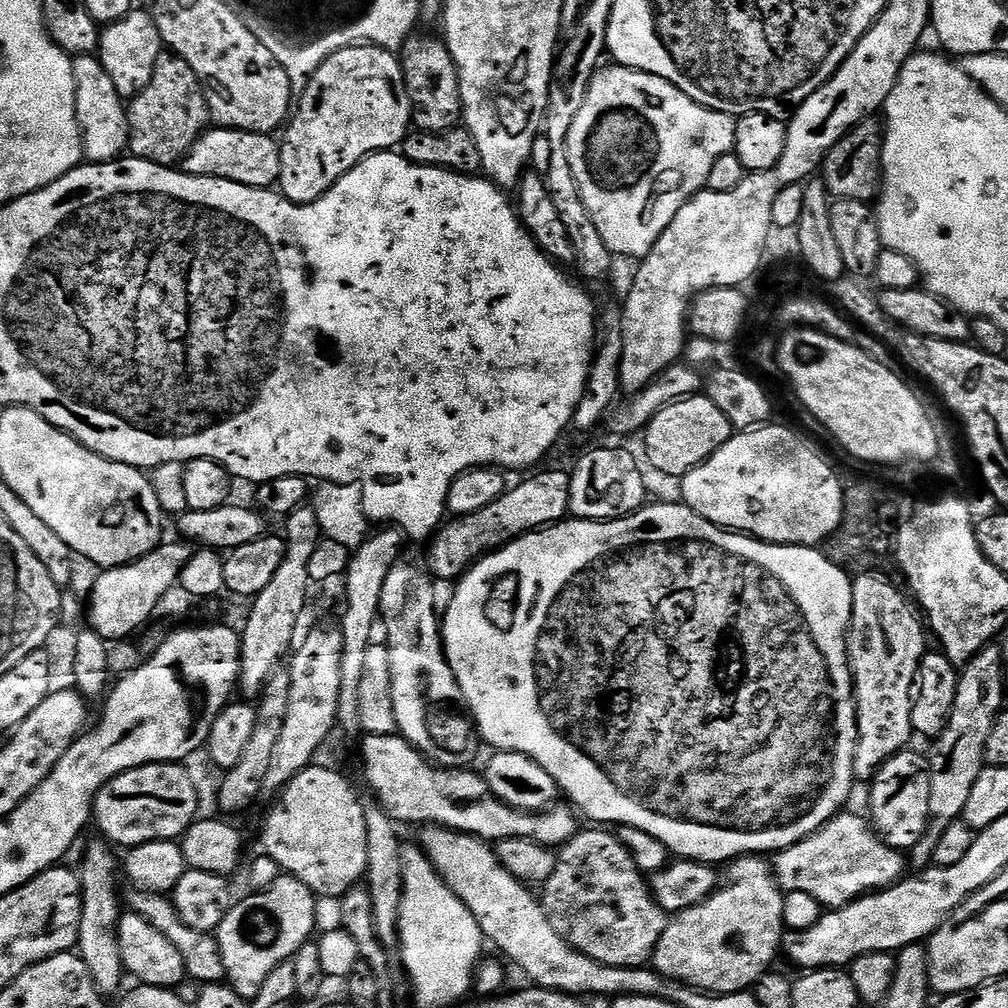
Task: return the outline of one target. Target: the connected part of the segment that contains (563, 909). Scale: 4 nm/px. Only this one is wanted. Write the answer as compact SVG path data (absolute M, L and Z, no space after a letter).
M596 830L600 832L584 832L577 831L576 835L563 845L556 852L556 865L554 866L554 874L550 874L550 878L542 886L542 903L544 905L544 913L546 918L550 918L550 926L554 926L554 930L558 930L558 934L568 943L575 952L581 952L586 958L590 958L595 964L605 964L606 966L614 966L615 968L642 968L651 961L654 950L658 946L658 942L664 933L664 927L668 925L669 917L663 908L657 904L656 899L652 896L649 885L646 883L645 877L638 870L638 866L634 866L634 858L630 858L630 850L626 850L626 846L622 846L619 835L610 833L608 830Z

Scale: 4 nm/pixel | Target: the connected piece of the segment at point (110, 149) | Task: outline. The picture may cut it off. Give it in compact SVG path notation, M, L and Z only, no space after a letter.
M95 55L73 59L76 83L76 117L80 123L80 137L84 139L84 160L107 164L125 155L128 147L128 109L118 94L110 74L106 74Z

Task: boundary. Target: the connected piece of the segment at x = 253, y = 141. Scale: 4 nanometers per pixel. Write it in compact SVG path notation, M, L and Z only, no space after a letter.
M213 127L196 139L182 161L183 171L189 176L213 176L242 186L271 189L279 181L282 170L280 144L272 139L263 132L237 132L235 128Z

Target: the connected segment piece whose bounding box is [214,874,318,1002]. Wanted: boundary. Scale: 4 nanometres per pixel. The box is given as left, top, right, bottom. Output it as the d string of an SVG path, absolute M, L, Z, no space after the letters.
M281 874L266 890L252 892L245 900L237 899L229 908L226 918L222 918L214 935L222 950L227 983L241 998L252 1001L258 994L262 982L266 982L266 977L282 962L292 960L296 952L302 950L302 946L313 939L312 931L316 928L316 903L318 897L310 890L310 886L298 882L298 878Z

